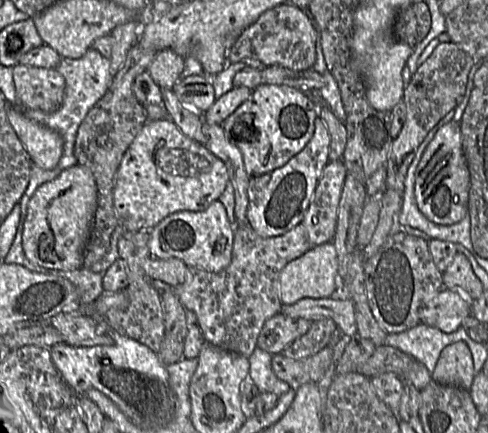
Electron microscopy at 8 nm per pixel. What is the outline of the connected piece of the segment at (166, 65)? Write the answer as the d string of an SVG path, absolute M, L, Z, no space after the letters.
M162 50L155 55L147 71L161 89L173 89L181 78L184 64L184 57L172 50Z

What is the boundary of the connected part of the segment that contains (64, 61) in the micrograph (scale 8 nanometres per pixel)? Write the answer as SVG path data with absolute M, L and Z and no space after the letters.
M91 47L86 52L86 54L79 59L62 57L57 69L66 80L64 99L60 108L52 113L46 113L41 110L26 110L23 112L28 118L48 128L51 128L57 131L59 134L61 134L64 140L63 154L57 166L51 170L43 169L32 162L29 184L19 201L19 205L21 208L21 217L17 228L17 232L9 252L3 259L3 261L7 264L19 264L26 267L30 271L39 273L46 273L50 270L32 264L26 258L22 247L22 231L28 202L39 186L56 178L64 169L67 169L77 164L76 157L74 155L74 144L78 128L85 116L87 115L88 111L106 93L114 78L114 76L110 72L110 59L102 56L100 52L93 47Z

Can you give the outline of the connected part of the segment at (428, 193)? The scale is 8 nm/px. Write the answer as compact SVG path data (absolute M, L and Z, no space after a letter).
M452 120L443 125L427 145L415 171L414 196L421 213L430 221L441 225L452 225L468 214L470 173L462 150L461 124Z

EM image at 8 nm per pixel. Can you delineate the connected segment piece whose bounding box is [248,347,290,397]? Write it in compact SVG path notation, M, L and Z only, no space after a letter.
M256 347L248 358L248 376L253 380L260 394L271 392L280 397L290 389L290 386L273 372L272 357L272 354Z

